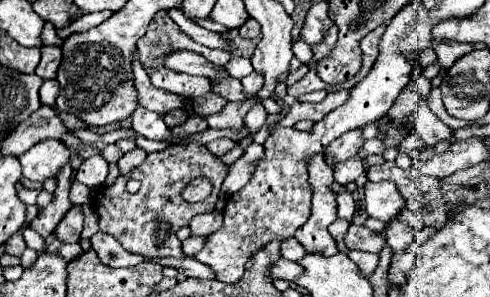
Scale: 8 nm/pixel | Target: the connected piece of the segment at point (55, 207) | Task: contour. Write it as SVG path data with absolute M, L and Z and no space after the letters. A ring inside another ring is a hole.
M67 164L57 174L57 190L53 192L55 200L49 206L45 206L43 212L41 212L41 216L37 216L31 222L31 228L37 230L43 238L47 238L55 230L55 226L63 220L63 216L67 214L67 210L73 206L69 202L69 188L71 188L71 166Z

